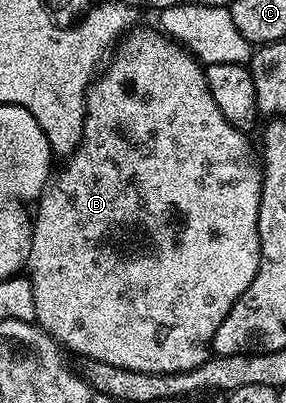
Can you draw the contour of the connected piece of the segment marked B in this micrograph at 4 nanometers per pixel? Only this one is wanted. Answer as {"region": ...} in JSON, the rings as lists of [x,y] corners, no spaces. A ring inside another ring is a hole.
{"region":[[[142,27],[129,30],[120,39],[106,66],[92,80],[85,97],[85,121],[80,143],[74,154],[67,156],[65,163],[68,164],[55,172],[50,186],[40,196],[40,208],[37,211],[35,208],[26,275],[32,280],[34,289],[35,322],[73,356],[106,361],[106,365],[118,365],[138,373],[182,373],[186,369],[201,367],[210,358],[218,325],[226,321],[226,313],[234,309],[234,301],[250,289],[250,281],[254,281],[260,268],[258,209],[262,171],[257,160],[256,163],[252,160],[249,136],[230,125],[230,121],[222,117],[222,109],[218,109],[214,97],[210,97],[204,67],[199,59],[162,30],[151,31]]]}

